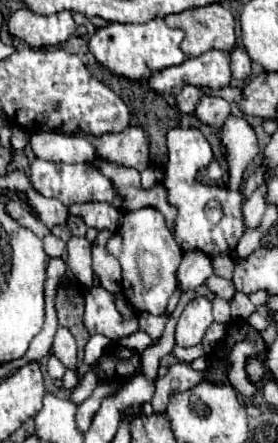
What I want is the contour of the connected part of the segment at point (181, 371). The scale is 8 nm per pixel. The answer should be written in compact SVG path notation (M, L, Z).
M175 363L173 367L169 367L167 375L159 377L155 383L155 395L151 399L153 411L165 413L165 407L169 405L171 395L175 395L177 391L193 389L201 381L203 381L201 371L193 371L187 363Z

